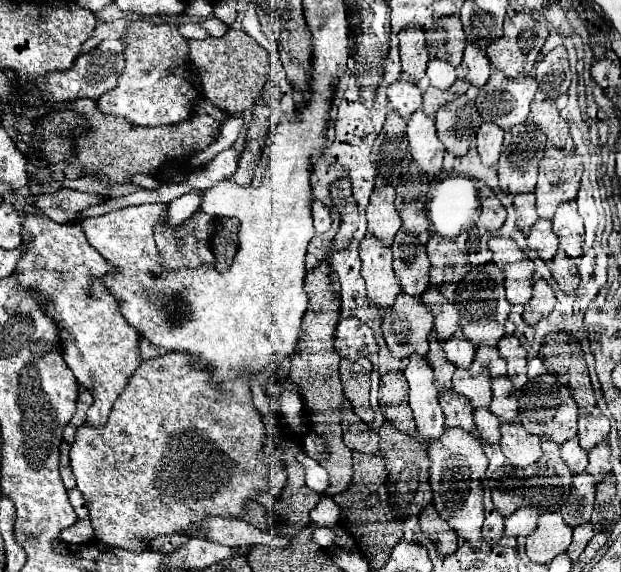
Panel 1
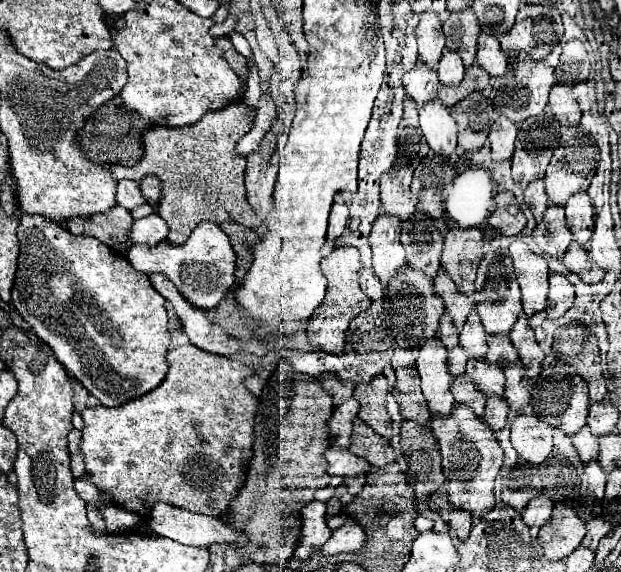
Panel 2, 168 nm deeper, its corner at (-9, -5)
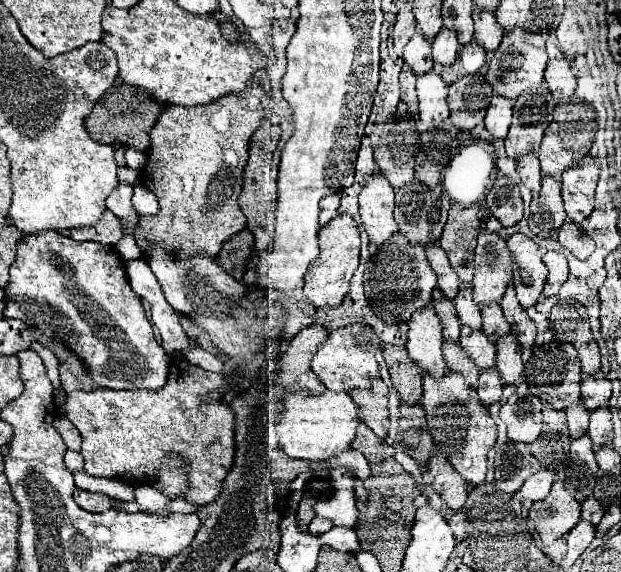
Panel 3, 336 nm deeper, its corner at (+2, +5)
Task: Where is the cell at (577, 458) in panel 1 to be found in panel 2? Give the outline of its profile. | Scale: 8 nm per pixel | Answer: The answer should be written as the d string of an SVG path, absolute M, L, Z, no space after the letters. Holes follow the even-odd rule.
M583 426L577 434L571 436L573 438L573 446L577 448L581 460L587 464L591 460L597 460L597 452L599 452L599 442L597 438L591 434L589 426Z

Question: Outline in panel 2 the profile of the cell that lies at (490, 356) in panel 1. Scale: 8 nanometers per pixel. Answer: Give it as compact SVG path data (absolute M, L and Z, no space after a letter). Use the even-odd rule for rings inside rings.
M489 334L487 344L489 344L489 352L485 356L487 362L499 364L499 366L507 366L507 364L519 360L517 348L513 346L509 336L493 336L493 334Z

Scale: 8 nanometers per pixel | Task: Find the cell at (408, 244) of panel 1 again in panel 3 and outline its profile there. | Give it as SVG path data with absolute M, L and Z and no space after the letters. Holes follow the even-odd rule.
M418 180L410 182L406 188L396 190L396 208L394 208L394 220L398 224L398 230L410 240L410 244L420 244L420 246L428 246L434 244L440 234L442 234L442 226L446 222L446 212L450 208L450 200L446 194L440 192L440 188L436 188L434 192L426 186L422 186Z

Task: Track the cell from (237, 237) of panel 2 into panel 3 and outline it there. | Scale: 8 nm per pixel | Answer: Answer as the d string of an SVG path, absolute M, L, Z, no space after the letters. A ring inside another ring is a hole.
M244 228L242 232L234 234L230 240L222 244L218 260L230 276L242 280L246 272L246 262L250 260L252 252L254 252L254 236L248 228Z

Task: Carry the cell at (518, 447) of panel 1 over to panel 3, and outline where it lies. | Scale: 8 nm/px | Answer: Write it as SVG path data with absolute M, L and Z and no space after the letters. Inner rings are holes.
M512 394L500 408L500 418L508 428L508 438L514 442L532 444L542 428L542 404L536 396Z

